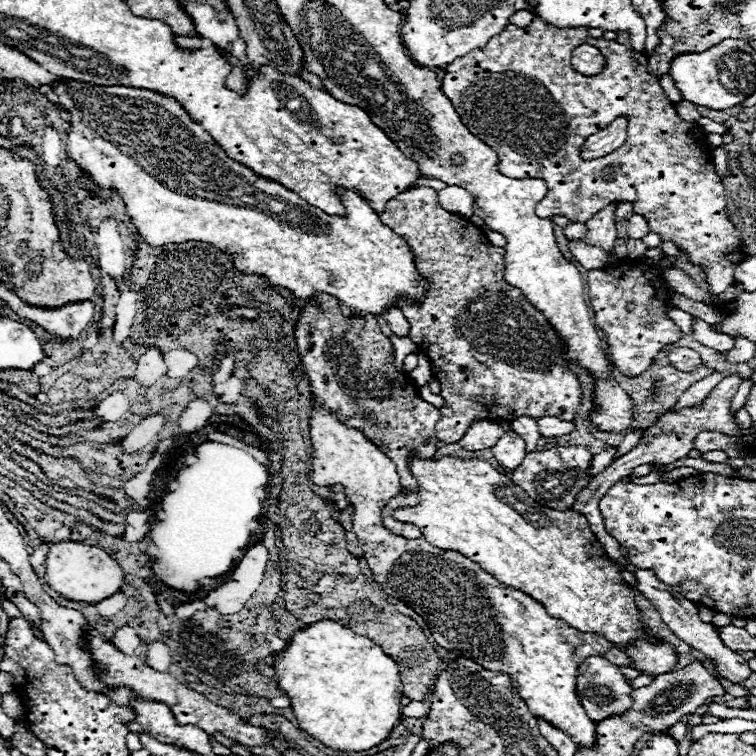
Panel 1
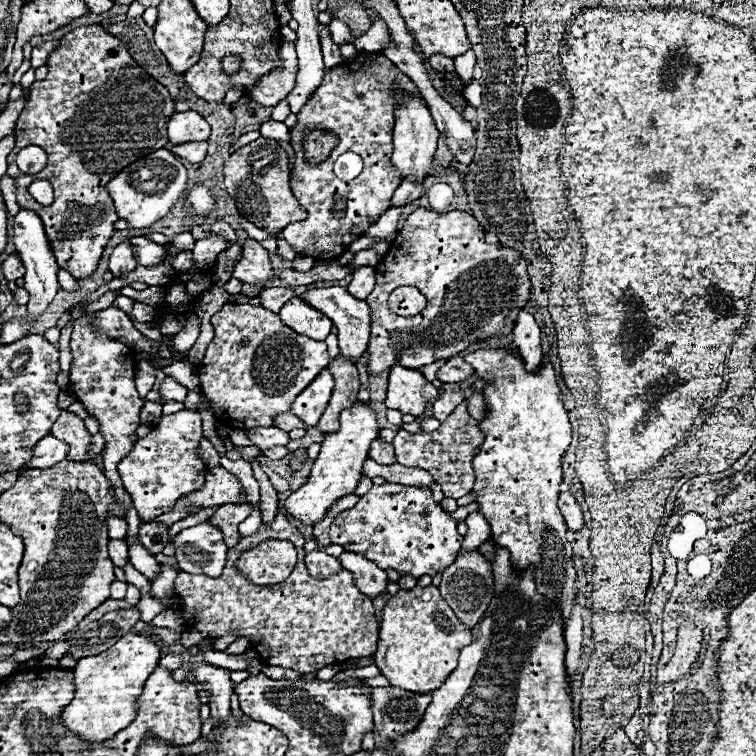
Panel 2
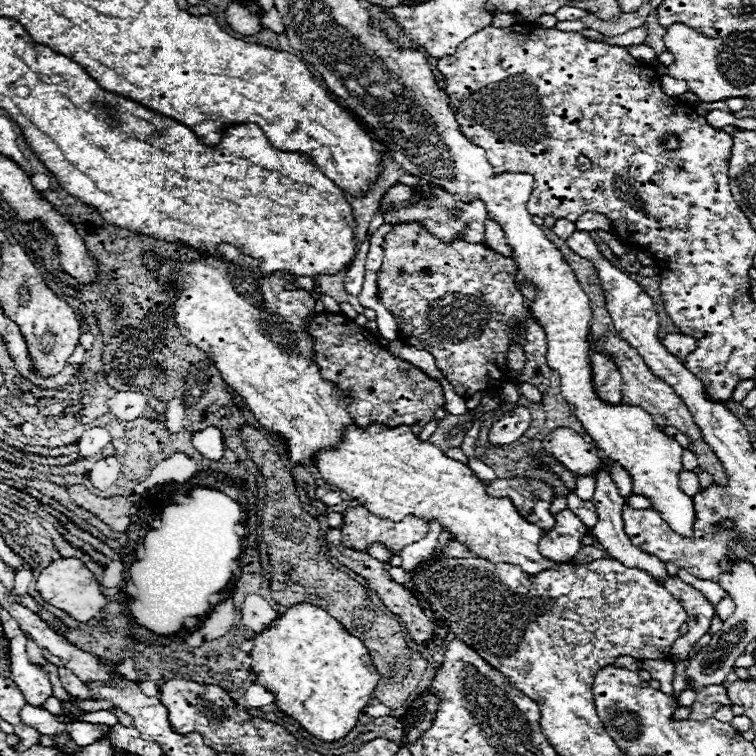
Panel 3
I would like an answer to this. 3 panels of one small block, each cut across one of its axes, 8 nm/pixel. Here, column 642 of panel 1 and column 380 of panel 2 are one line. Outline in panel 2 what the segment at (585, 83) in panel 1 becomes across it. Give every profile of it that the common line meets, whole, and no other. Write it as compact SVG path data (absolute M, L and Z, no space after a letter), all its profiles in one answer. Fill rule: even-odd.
M360 52L354 60L346 60L340 66L325 70L322 84L314 92L310 100L302 107L297 114L298 121L294 128L290 128L290 142L294 148L294 170L292 170L292 192L298 198L298 202L308 210L308 218L304 222L298 224L290 224L288 228L284 228L278 238L284 238L296 252L298 256L310 256L314 260L334 260L340 254L344 254L348 250L348 246L358 240L360 236L364 236L364 232L378 222L378 218L392 208L392 194L400 184L400 176L398 170L392 168L392 130L394 130L394 96L390 94L392 86L398 84L400 90L418 94L418 88L410 82L408 76L404 76L396 66L392 66L390 60L386 60L386 56L378 54L378 52ZM304 128L328 128L330 132L340 136L340 144L334 148L334 154L318 164L318 166L308 166L304 162L304 150L302 150L302 132ZM344 152L356 152L362 156L364 160L364 170L360 172L358 178L350 180L350 182L342 182L334 176L332 166L336 162L336 158Z

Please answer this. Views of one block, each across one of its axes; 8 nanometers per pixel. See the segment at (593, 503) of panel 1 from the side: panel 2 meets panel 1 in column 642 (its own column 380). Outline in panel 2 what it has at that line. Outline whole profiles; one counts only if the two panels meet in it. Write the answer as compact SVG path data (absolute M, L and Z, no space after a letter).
M376 438L374 444L370 446L370 458L372 458L374 462L386 464L386 466L390 466L390 464L396 462L396 460L394 460L394 448L392 448L392 444L382 442L382 438Z

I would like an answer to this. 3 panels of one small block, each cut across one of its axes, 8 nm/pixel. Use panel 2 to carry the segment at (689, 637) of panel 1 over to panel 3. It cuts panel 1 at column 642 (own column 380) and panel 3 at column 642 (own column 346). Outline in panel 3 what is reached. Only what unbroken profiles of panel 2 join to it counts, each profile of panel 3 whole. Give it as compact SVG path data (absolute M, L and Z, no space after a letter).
M602 472L600 478L598 478L598 482L596 482L596 490L594 490L594 504L596 504L596 512L598 512L598 524L592 526L592 534L594 534L594 538L606 548L606 552L608 552L610 558L618 560L620 564L624 564L624 566L628 566L628 568L640 568L640 570L648 572L658 584L662 584L662 582L666 580L666 576L668 576L666 564L664 564L662 560L658 560L656 556L646 554L646 552L642 552L640 548L636 548L636 546L630 542L630 538L624 534L624 524L622 524L622 518L620 518L620 512L622 512L624 502L626 502L626 498L622 498L622 496L618 494L616 484L612 482L612 478L610 478L606 472Z

